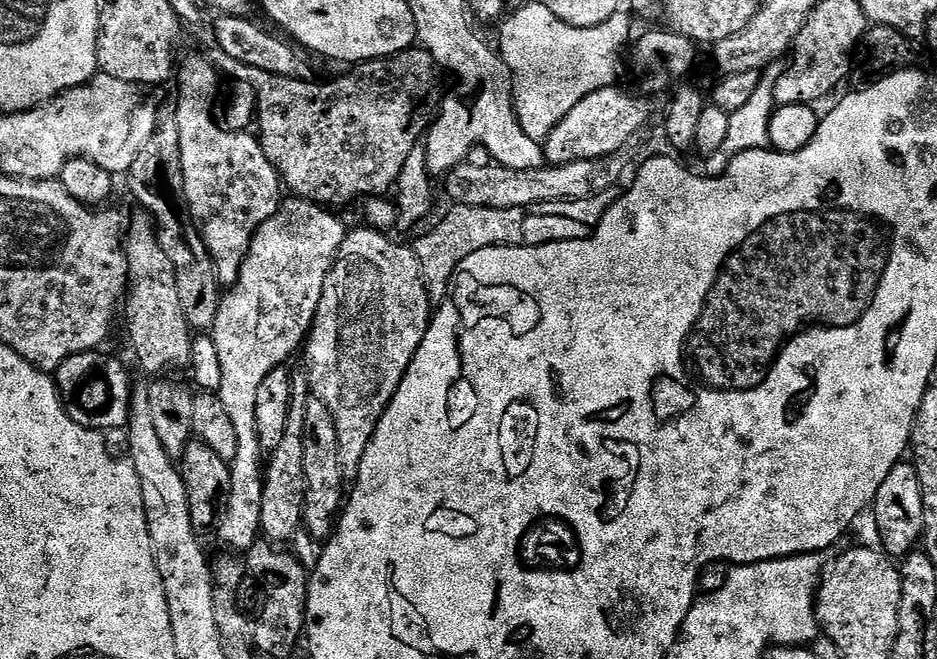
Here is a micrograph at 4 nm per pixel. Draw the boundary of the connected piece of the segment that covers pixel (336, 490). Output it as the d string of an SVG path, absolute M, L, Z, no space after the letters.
M315 398L304 408L304 515L303 527L319 542L327 541L342 508L342 475L338 464L338 434L330 410Z

